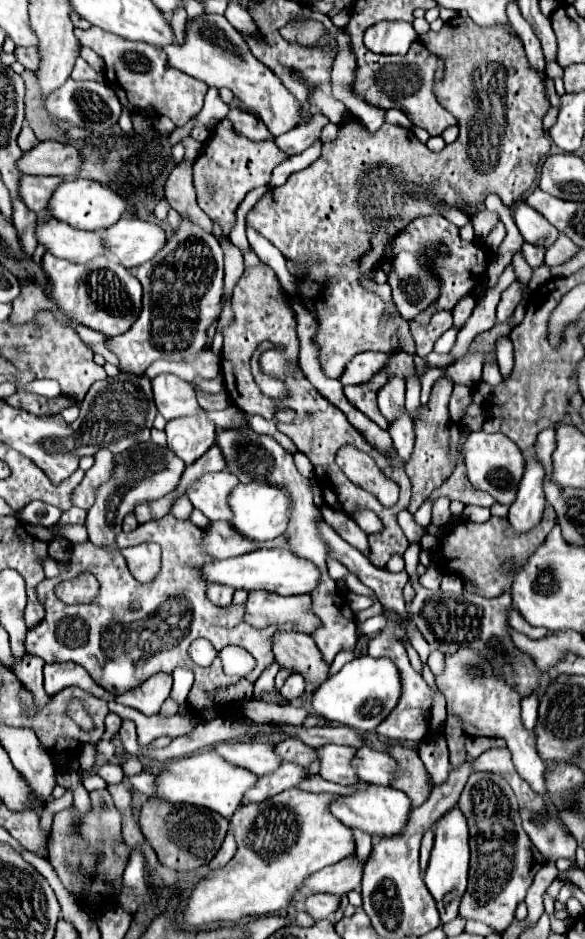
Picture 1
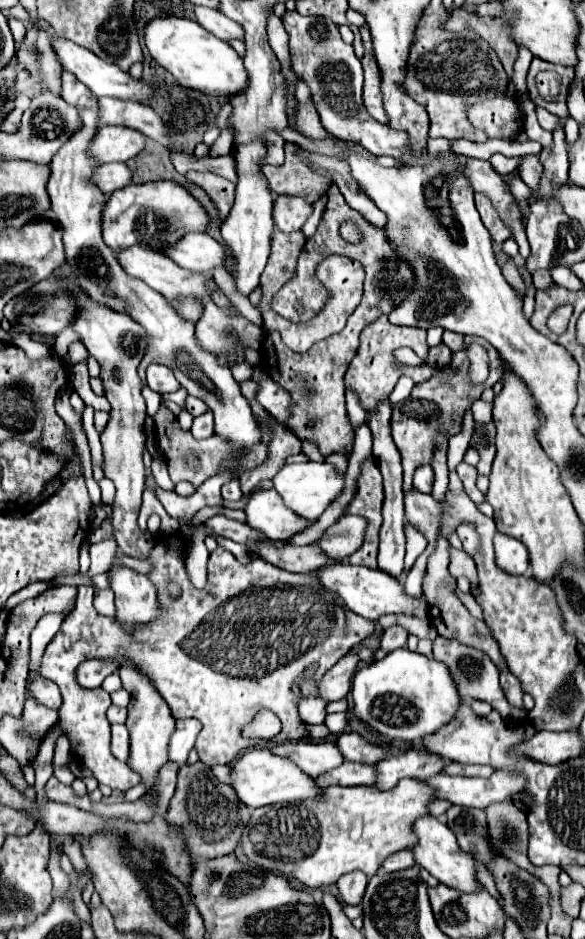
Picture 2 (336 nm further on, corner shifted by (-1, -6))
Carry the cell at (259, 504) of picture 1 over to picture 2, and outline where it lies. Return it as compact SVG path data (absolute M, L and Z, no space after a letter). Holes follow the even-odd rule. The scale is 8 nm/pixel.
M305 462L305 464L285 464L273 478L273 488L285 500L293 512L307 520L317 520L325 508L343 492L345 474L339 474L337 468L329 462Z

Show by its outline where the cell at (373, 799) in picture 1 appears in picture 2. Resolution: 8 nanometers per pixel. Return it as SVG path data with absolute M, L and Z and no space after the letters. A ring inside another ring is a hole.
M423 816L415 822L413 826L415 834L419 836L419 842L411 848L415 854L415 862L425 868L431 876L435 876L441 884L453 888L453 890L461 890L461 892L475 892L481 882L477 878L477 868L475 868L475 856L469 852L463 852L455 840L455 834L441 824L437 818L433 816Z

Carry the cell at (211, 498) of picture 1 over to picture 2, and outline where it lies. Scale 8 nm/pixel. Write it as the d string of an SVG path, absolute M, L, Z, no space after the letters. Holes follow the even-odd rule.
M273 488L255 492L245 512L247 524L261 530L271 540L287 540L311 526L311 522L283 506L283 500L279 500L279 494Z

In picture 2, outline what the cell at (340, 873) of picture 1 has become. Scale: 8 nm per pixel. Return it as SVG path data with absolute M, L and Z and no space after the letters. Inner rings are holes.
M401 850L401 852L393 854L393 856L389 856L389 858L383 862L383 868L385 868L387 872L395 872L395 870L411 868L413 864L415 864L415 860L413 860L411 850Z

